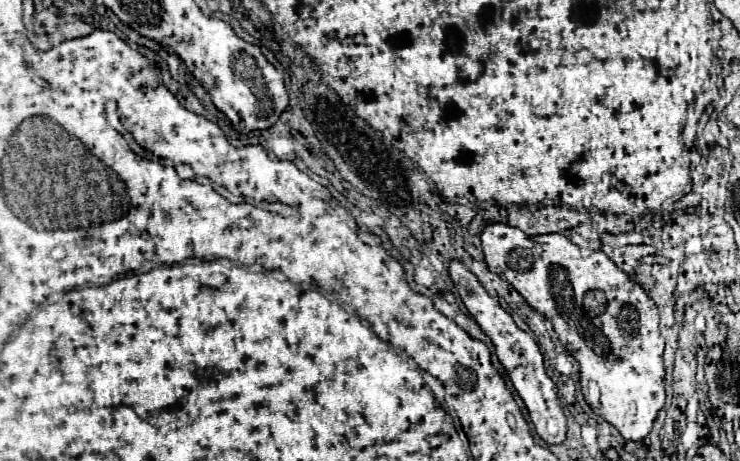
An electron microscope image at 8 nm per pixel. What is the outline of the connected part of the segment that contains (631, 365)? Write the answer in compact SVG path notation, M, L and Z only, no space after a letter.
M489 224L481 234L481 242L489 270L507 280L531 308L535 308L553 324L561 344L565 344L569 354L575 356L581 366L581 386L587 386L589 380L595 380L601 400L601 406L595 412L613 424L625 440L645 440L659 410L665 405L665 341L659 334L657 306L647 296L647 292L637 282L633 292L629 286L631 278L619 270L601 250L593 252L589 258L581 258L579 248L561 234L525 236L519 228L511 228L507 224Z

